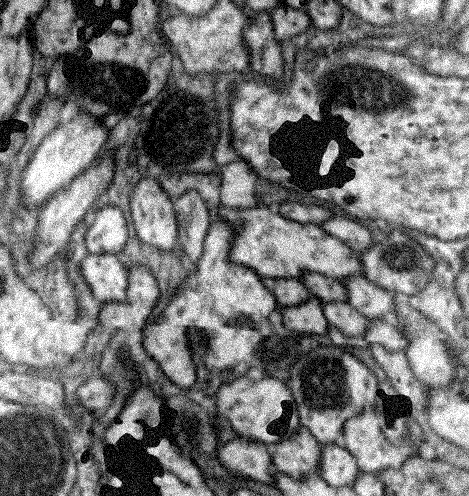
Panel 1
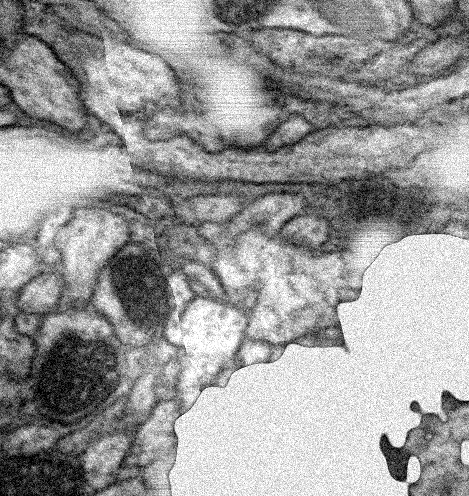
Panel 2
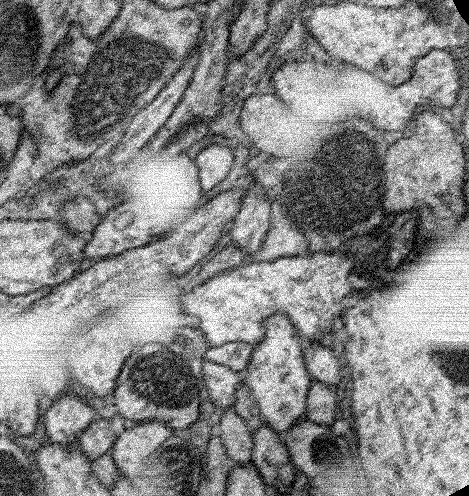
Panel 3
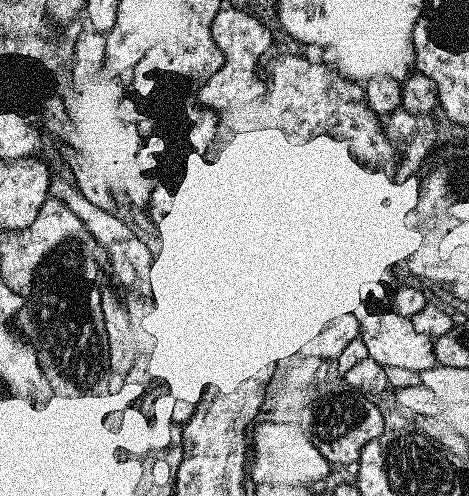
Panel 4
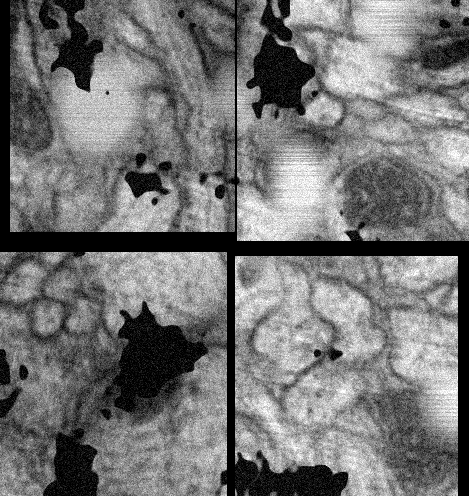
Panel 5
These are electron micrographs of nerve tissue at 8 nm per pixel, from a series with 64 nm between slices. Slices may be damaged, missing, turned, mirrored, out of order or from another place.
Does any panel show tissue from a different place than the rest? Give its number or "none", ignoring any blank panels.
none

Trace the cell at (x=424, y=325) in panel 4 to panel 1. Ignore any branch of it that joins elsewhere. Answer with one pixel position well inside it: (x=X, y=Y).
(x=359, y=237)

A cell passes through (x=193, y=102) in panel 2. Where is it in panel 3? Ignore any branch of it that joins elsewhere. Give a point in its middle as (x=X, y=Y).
(x=80, y=215)

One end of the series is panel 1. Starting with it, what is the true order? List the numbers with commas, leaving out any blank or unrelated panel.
1, 3, 4, 5, 2

